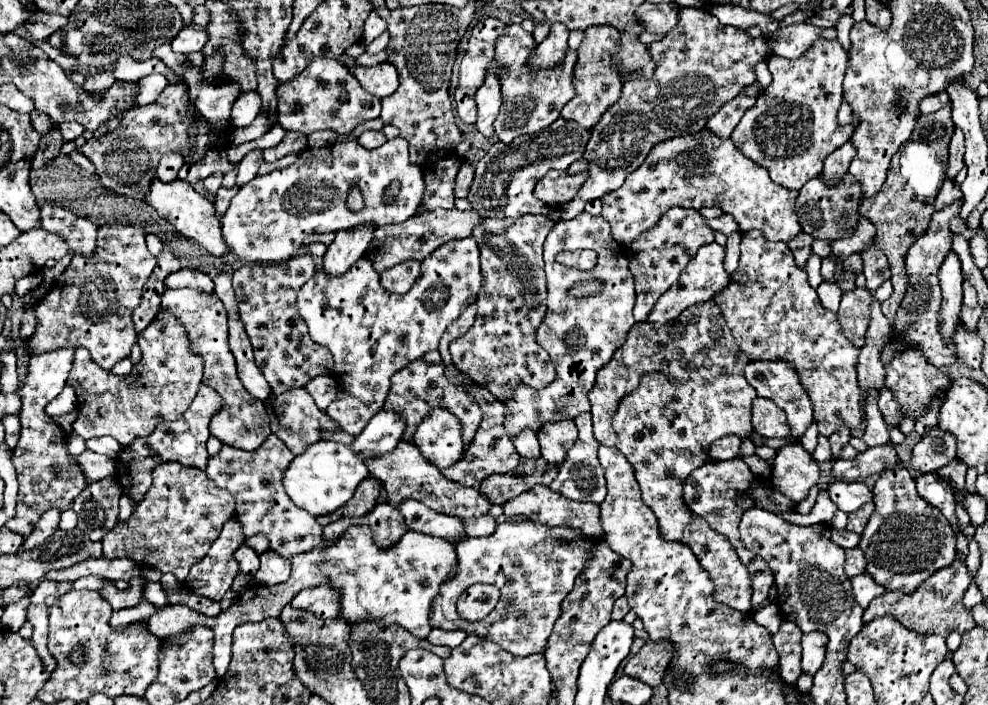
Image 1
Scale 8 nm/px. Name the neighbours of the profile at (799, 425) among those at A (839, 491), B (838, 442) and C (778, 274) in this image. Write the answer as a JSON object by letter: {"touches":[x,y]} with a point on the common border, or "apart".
{"A":"apart","B":"apart","C":{"touches":[797,374]}}

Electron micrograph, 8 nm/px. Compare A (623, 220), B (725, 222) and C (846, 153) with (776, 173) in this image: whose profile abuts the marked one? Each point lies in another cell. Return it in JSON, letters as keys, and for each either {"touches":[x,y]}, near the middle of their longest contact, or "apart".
{"A":{"touches":[761,166]},"B":"apart","C":{"touches":[831,152]}}

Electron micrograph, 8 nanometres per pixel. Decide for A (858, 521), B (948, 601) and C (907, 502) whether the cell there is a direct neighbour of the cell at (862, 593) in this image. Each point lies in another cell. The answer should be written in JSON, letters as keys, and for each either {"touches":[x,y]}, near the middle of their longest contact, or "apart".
{"A":"apart","B":{"touches":[874,598]},"C":{"touches":[876,580]}}

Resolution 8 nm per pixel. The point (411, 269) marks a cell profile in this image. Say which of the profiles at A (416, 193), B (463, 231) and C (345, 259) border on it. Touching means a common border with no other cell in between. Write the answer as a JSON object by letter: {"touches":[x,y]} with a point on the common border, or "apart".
{"A":"apart","B":{"touches":[400,263]},"C":"apart"}

